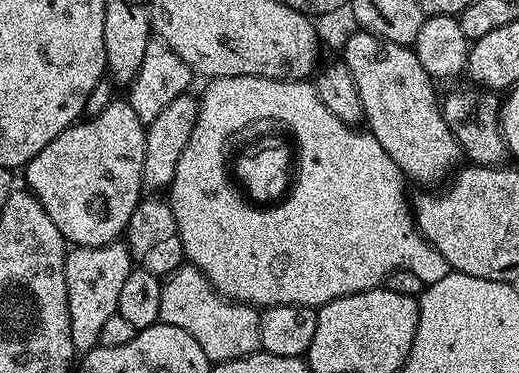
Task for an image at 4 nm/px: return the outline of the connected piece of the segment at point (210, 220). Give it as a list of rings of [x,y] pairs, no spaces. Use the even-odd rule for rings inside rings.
[[[215,77],[206,85],[209,86],[206,87],[205,94],[200,94],[199,97],[199,115],[195,119],[195,131],[191,131],[191,139],[187,139],[187,147],[183,147],[183,155],[179,155],[179,167],[175,167],[175,179],[169,184],[167,200],[175,215],[175,223],[179,227],[179,235],[188,264],[200,269],[202,275],[213,284],[213,288],[222,297],[228,297],[230,301],[239,301],[243,305],[254,307],[271,305],[320,307],[340,297],[384,286],[386,279],[396,269],[415,271],[415,275],[419,275],[419,279],[423,279],[426,287],[439,283],[439,279],[448,275],[451,270],[447,259],[443,259],[443,255],[439,255],[439,251],[435,251],[433,244],[417,230],[417,225],[413,222],[411,201],[408,196],[405,198],[407,178],[401,172],[401,168],[391,159],[391,155],[387,155],[387,151],[383,151],[383,147],[376,141],[372,133],[343,123],[343,119],[335,119],[335,115],[331,115],[331,111],[327,111],[327,103],[323,103],[323,99],[319,99],[316,84],[312,80],[280,81],[264,77],[262,81],[233,81],[230,77]],[[257,117],[261,117],[266,123],[278,121],[287,132],[297,136],[298,150],[296,149],[296,152],[299,154],[299,164],[295,169],[295,180],[292,182],[287,196],[268,207],[258,207],[246,200],[242,190],[236,184],[233,184],[232,181],[225,181],[227,170],[221,169],[221,165],[225,165],[225,141],[229,141],[229,133],[233,133],[233,129],[241,129],[241,125],[249,125],[249,121],[257,121]]]

